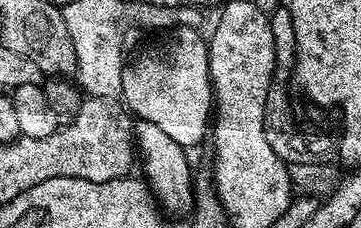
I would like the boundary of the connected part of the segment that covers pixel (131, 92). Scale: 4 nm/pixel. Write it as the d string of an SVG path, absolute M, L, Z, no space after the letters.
M176 26L168 30L166 37L153 41L137 58L130 60L123 71L120 100L134 118L155 123L175 143L186 147L206 140L211 129L211 114L214 112L213 82L209 79L209 46L201 29Z

